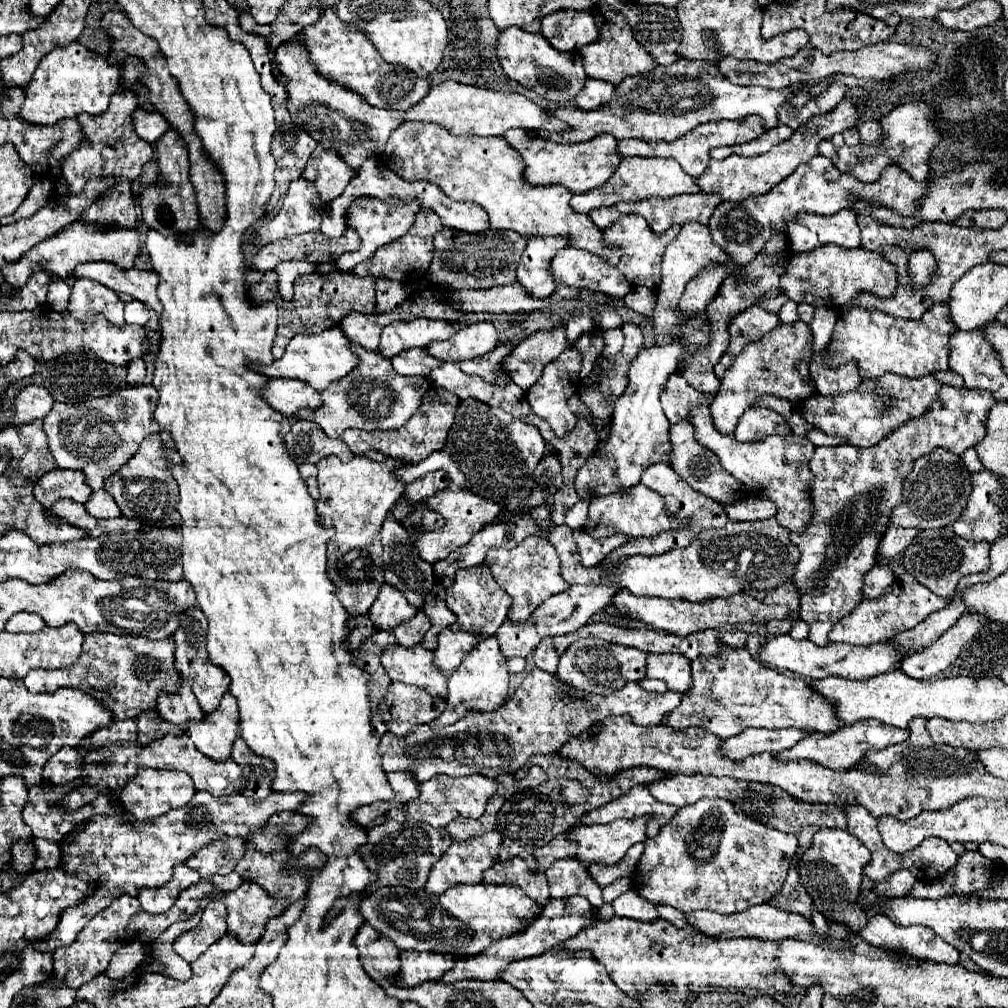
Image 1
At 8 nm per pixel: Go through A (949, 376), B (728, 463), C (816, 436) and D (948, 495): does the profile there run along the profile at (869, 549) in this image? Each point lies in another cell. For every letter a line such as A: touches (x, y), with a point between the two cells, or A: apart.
A: touches (953, 385)
B: touches (811, 495)
C: touches (829, 445)
D: touches (910, 470)

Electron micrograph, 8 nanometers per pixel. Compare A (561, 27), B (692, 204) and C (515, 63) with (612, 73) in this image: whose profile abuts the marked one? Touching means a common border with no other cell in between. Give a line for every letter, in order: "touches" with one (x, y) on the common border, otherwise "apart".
A: touches (596, 27)
B: apart
C: touches (582, 63)

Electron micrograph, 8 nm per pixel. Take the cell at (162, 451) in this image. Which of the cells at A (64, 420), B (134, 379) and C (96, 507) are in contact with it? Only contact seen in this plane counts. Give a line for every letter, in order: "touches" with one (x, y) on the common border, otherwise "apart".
A: touches (137, 450)
B: apart
C: touches (113, 498)

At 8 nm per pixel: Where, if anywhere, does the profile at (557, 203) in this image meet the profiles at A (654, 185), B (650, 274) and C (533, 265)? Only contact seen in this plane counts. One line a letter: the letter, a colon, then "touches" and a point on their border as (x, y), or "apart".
A: touches (573, 209)
B: touches (614, 244)
C: touches (551, 236)

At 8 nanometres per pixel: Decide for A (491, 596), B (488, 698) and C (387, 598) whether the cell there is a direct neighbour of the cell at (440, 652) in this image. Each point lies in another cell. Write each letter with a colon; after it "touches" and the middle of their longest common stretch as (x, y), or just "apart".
A: touches (465, 632)
B: touches (461, 659)
C: apart

